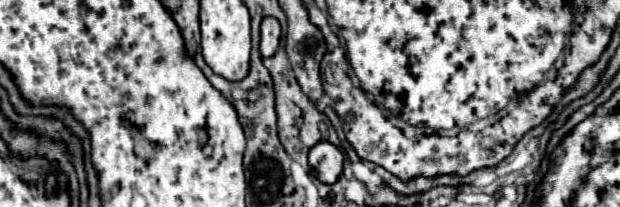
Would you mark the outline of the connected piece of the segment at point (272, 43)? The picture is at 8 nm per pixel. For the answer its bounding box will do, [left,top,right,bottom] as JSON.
[260,17,280,57]

